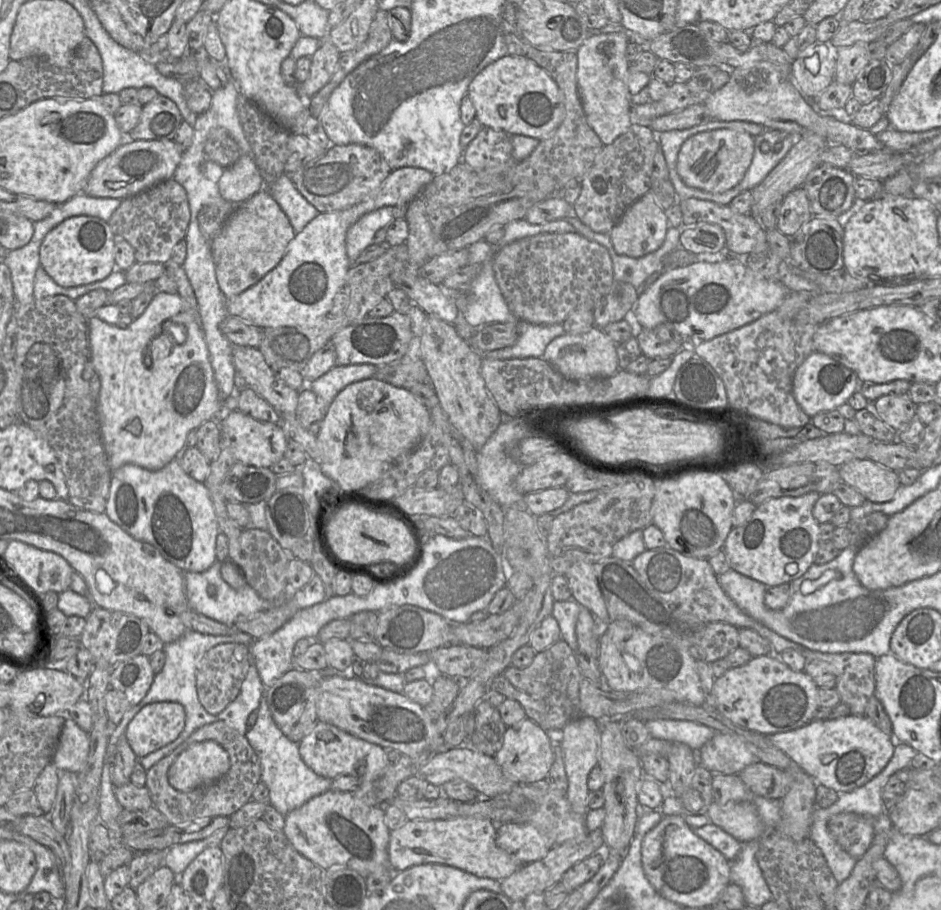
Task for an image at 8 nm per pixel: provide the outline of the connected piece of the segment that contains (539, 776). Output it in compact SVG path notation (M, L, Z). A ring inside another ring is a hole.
M526 718L507 728L502 747L494 755L494 759L507 779L515 784L531 784L545 779L554 762L554 750L547 732Z

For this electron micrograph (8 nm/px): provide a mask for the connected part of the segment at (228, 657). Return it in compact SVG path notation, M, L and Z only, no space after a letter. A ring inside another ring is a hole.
M220 644L204 654L196 670L196 687L199 701L208 713L218 715L235 700L252 663L246 644Z

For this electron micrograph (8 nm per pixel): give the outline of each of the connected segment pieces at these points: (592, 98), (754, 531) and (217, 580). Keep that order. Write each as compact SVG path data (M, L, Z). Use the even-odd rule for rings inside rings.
M606 33L588 37L577 48L577 88L588 125L603 145L611 144L632 125L628 75L630 62L625 56L629 43L624 33Z
M809 492L800 496L782 496L776 498L770 498L764 501L763 503L756 506L754 512L751 517L741 526L733 527L730 533L728 534L724 546L722 548L726 558L728 560L729 566L731 570L735 570L740 574L743 574L751 579L759 581L763 583L766 587L777 586L781 584L789 584L791 581L801 577L814 563L815 555L818 551L819 542L820 542L820 523L813 516L813 507L815 502L820 497L820 493L818 492ZM795 563L798 566L798 571L795 574L788 574L785 570L787 564Z
M216 561L203 572L185 572L185 592L190 609L212 620L234 627L239 618L246 618L256 613L280 606L286 600L265 600L251 586L246 584L240 589L232 588L221 576L221 561ZM214 585L216 594L210 596L207 587Z

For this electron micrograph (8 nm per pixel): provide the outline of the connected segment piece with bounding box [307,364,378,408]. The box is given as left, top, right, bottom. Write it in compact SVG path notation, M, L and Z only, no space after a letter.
M372 364L336 365L327 373L308 383L309 387L328 408L340 391L351 383L375 377L378 367Z

